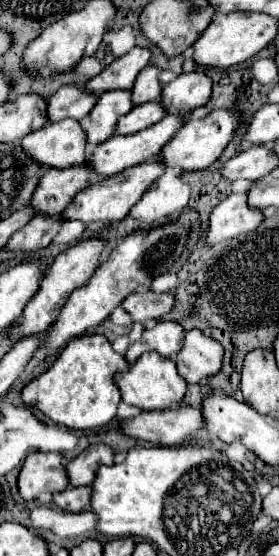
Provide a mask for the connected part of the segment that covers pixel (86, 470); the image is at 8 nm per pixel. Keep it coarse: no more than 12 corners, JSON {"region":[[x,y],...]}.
{"region":[[90,445],[66,463],[72,487],[88,487],[100,465],[112,465],[108,445]]}

